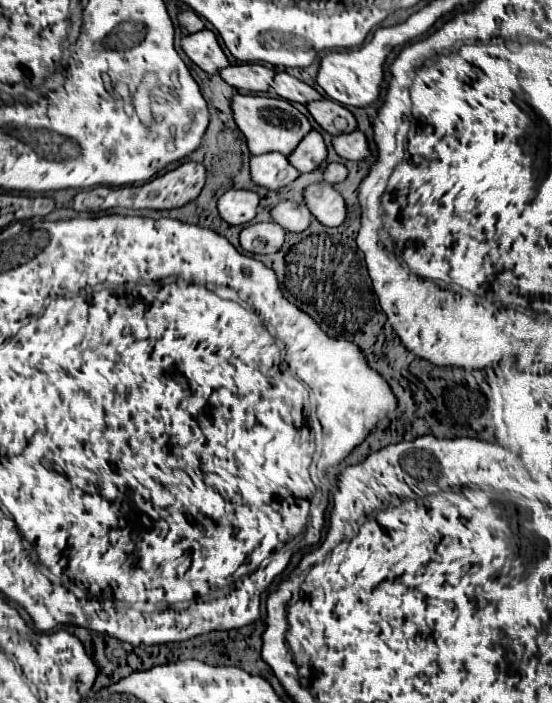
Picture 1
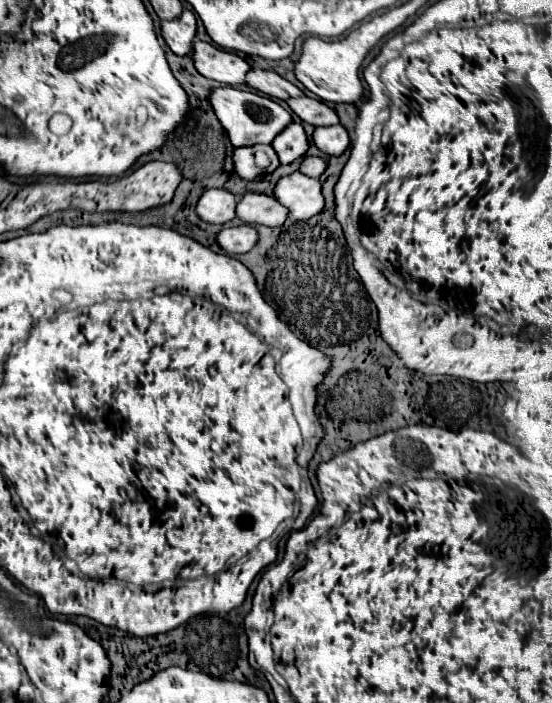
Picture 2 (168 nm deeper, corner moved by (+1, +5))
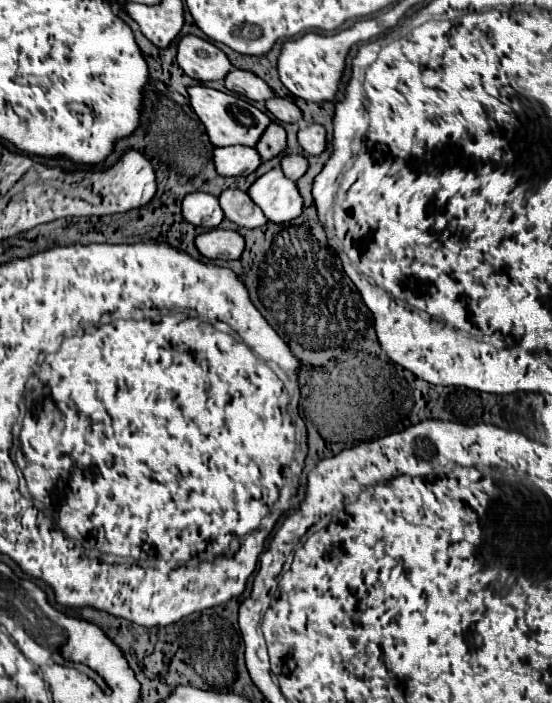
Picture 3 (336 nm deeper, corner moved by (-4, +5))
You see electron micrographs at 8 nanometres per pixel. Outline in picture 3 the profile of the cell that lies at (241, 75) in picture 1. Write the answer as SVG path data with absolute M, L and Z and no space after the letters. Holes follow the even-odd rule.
M192 34L180 38L176 62L184 74L202 82L224 80L226 72L232 68L230 60L226 60L226 54L220 48Z

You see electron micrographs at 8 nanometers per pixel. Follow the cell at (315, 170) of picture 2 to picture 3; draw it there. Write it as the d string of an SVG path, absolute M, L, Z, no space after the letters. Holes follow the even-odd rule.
M282 156L280 166L282 166L282 172L284 172L286 178L298 180L306 172L308 162L306 162L304 156Z

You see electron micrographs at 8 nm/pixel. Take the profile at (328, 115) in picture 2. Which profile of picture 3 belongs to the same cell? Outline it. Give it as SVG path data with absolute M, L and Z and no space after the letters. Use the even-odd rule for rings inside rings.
M272 98L272 100L264 102L264 108L280 124L286 124L286 122L294 122L296 124L296 122L302 120L302 112L290 100Z

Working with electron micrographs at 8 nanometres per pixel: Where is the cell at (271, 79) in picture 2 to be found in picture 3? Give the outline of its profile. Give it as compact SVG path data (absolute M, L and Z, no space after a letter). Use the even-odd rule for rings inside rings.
M230 70L224 78L224 86L230 92L240 94L252 102L264 102L268 98L274 98L274 92L270 90L270 86L246 70Z

